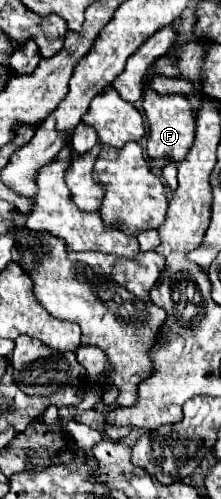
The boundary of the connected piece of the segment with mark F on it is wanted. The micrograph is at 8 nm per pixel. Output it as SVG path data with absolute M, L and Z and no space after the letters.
M143 92L143 110L149 122L149 142L147 142L147 156L149 158L169 158L171 162L183 160L193 144L195 138L195 120L191 114L189 98L181 94L159 96L155 92Z

